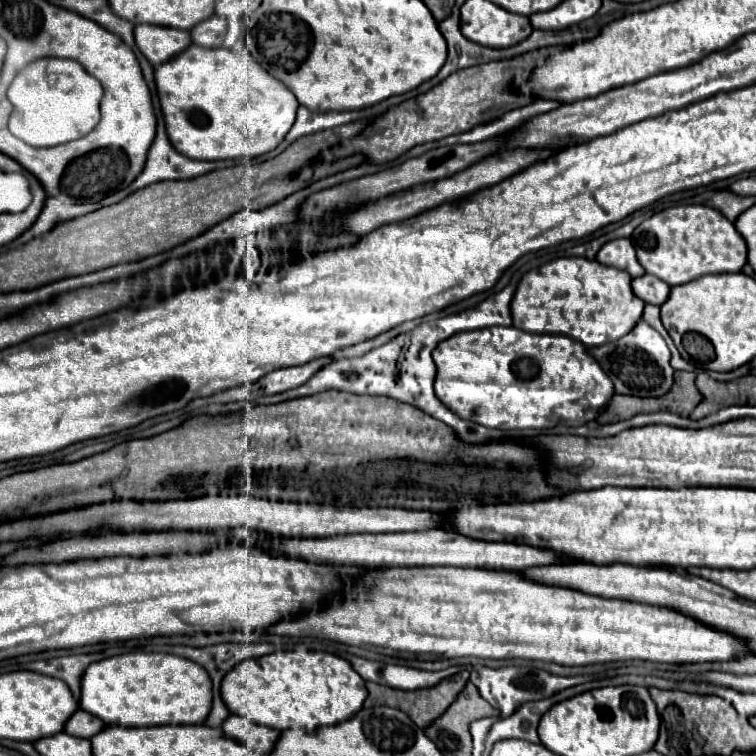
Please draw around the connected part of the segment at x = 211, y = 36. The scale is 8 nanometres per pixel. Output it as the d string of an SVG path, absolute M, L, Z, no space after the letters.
M213 15L213 17L201 21L199 25L195 25L191 29L191 37L193 37L195 45L201 45L201 47L221 47L225 31L227 31L227 21L217 17L217 15Z

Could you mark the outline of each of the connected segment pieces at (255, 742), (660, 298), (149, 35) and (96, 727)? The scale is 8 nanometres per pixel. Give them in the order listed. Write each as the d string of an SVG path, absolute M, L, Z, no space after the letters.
M229 715L223 725L221 725L223 733L231 739L237 739L241 743L245 743L247 747L251 747L257 753L271 753L275 741L279 739L279 729L269 729L265 725L257 725L245 717L237 717L237 715Z
M641 275L631 281L631 287L641 301L651 305L663 305L663 301L669 297L671 291L671 287L665 281L657 279L655 275Z
M139 23L134 25L134 39L143 55L153 63L159 65L169 61L171 57L179 55L191 45L189 33L183 29L153 25L153 23Z
M77 709L69 721L65 723L65 733L69 735L75 735L75 737L93 737L97 735L101 729L105 727L105 723L99 719L99 717L93 717L91 713L85 713L83 709Z

